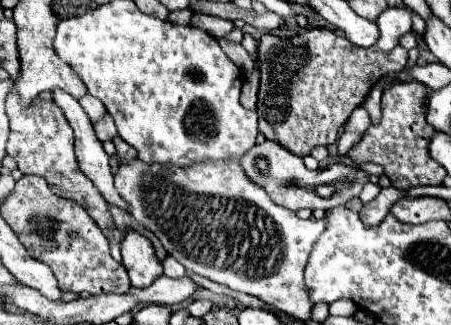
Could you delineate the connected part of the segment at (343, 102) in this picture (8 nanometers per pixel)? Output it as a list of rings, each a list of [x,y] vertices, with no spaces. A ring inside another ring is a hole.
[[[312,28],[294,38],[278,38],[264,34],[258,42],[258,70],[260,70],[260,92],[258,92],[258,122],[260,132],[268,140],[278,140],[284,148],[290,148],[296,156],[308,156],[314,146],[334,144],[338,130],[346,124],[352,110],[364,102],[370,88],[386,72],[402,72],[408,62],[408,50],[396,46],[392,52],[380,52],[376,46],[354,48],[348,40],[334,34],[328,28]]]

